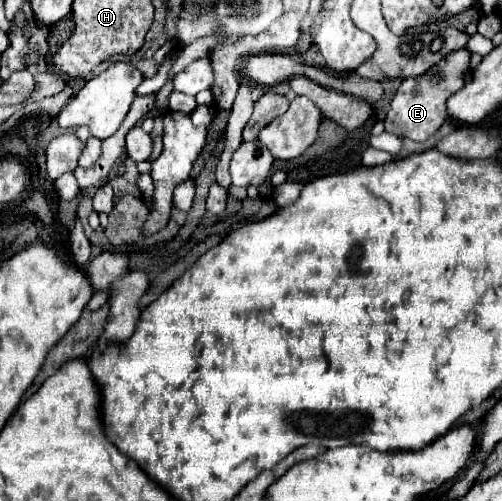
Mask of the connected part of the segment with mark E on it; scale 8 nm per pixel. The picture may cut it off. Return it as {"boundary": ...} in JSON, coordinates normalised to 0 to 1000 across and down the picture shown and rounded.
{"boundary":[[[910,100],[898,104],[894,112],[886,112],[871,136],[859,136],[855,144],[847,144],[847,152],[831,152],[823,160],[803,160],[783,204],[779,216],[771,224],[767,236],[767,259],[791,267],[795,275],[819,275],[831,283],[851,279],[855,271],[863,271],[878,248],[890,240],[890,200],[898,188],[906,188],[910,180],[922,176],[926,160],[922,160],[922,144],[934,136],[934,104],[930,100]]]}

